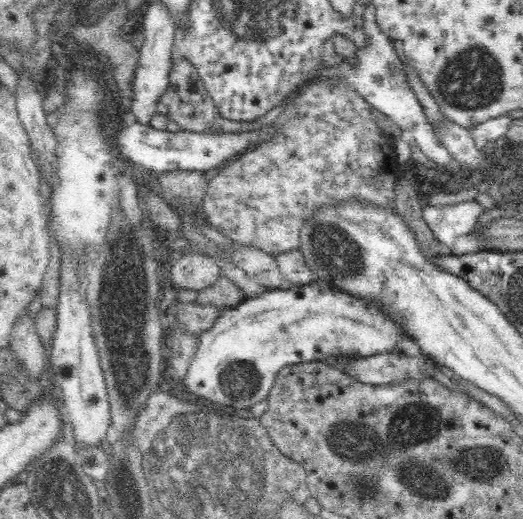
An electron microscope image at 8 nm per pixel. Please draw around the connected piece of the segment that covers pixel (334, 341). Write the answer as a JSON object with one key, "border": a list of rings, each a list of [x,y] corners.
{"border":[[[314,280],[309,285],[285,285],[267,289],[255,298],[245,298],[233,308],[223,308],[217,321],[199,335],[197,350],[190,359],[184,384],[197,397],[243,409],[266,399],[277,374],[286,365],[323,362],[331,355],[365,358],[387,351],[401,352],[398,351],[399,341],[406,336],[403,328],[385,316],[379,306],[338,290],[325,280]]]}

